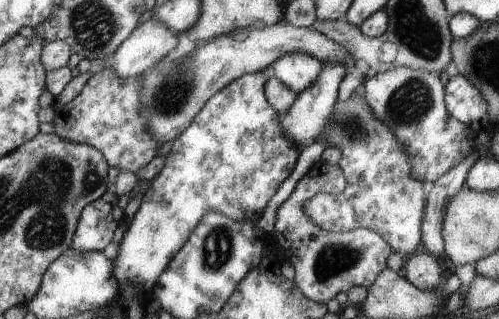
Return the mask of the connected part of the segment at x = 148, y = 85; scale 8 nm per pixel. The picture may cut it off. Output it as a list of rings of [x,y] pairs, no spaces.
[[[277,22],[264,28],[246,27],[235,30],[231,34],[225,34],[209,41],[197,41],[195,48],[181,58],[172,59],[169,56],[160,59],[153,67],[145,70],[142,75],[142,112],[147,116],[148,128],[158,139],[159,145],[164,145],[166,141],[175,139],[191,125],[203,106],[225,89],[231,82],[241,78],[245,74],[254,74],[261,70],[266,70],[273,66],[277,59],[285,54],[302,53],[315,56],[322,63],[345,64],[350,72],[358,66],[348,54],[348,49],[334,39],[328,38],[313,28],[289,25],[285,22]]]

